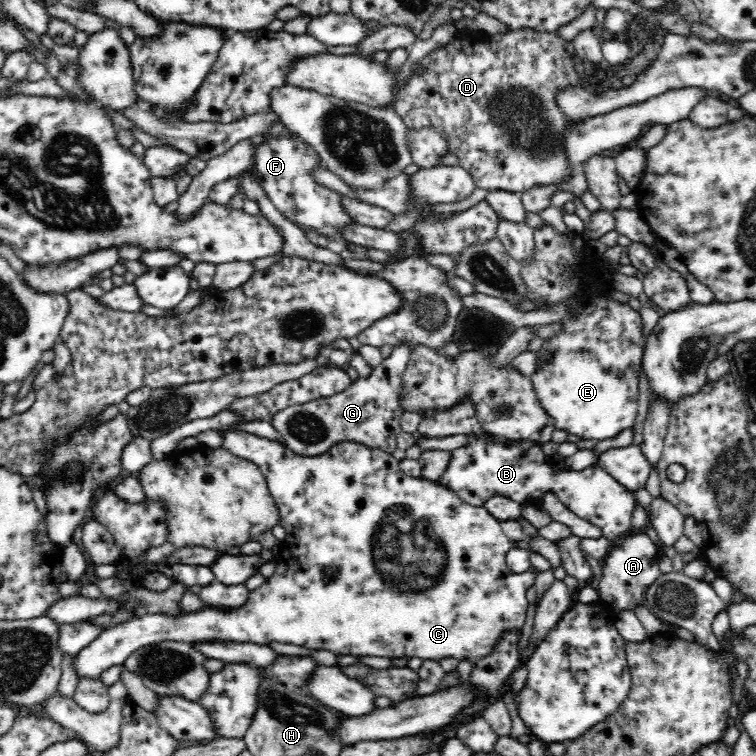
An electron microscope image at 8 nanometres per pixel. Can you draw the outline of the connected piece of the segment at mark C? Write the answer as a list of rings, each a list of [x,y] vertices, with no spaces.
[[[244,431],[222,432],[224,439],[223,449],[230,451],[240,458],[249,460],[258,465],[262,471],[270,495],[278,507],[278,526],[285,529],[286,535],[281,545],[284,547],[282,556],[277,556],[277,564],[272,576],[266,579],[256,590],[250,591],[246,604],[238,608],[213,608],[206,606],[195,611],[180,612],[180,614],[166,614],[165,612],[141,613],[126,622],[120,622],[114,626],[108,627],[102,631],[102,634],[88,645],[88,648],[78,652],[76,658],[76,671],[80,679],[92,678],[99,679],[104,670],[117,664],[123,664],[134,652],[140,648],[146,648],[148,645],[162,644],[162,642],[184,642],[195,645],[196,642],[246,642],[258,645],[270,645],[272,642],[282,644],[293,644],[305,646],[312,651],[328,650],[335,655],[352,655],[361,657],[386,657],[391,659],[400,659],[401,657],[418,657],[426,660],[440,661],[452,657],[458,661],[469,661],[472,665],[480,662],[486,656],[494,654],[494,648],[500,642],[500,637],[510,631],[521,632],[524,621],[526,620],[526,611],[528,610],[528,599],[526,592],[531,586],[534,586],[536,577],[540,570],[530,564],[530,568],[522,574],[512,572],[512,569],[506,564],[506,554],[511,548],[521,548],[530,554],[529,541],[526,538],[521,541],[510,540],[506,533],[501,529],[501,524],[496,517],[492,516],[485,507],[475,507],[462,501],[454,491],[448,487],[439,485],[437,482],[426,480],[424,478],[414,478],[404,474],[399,467],[399,460],[392,456],[392,453],[384,452],[378,448],[369,448],[364,444],[356,442],[342,442],[332,446],[324,454],[316,456],[300,456],[294,451],[286,448],[278,441],[272,441],[261,438]]]

